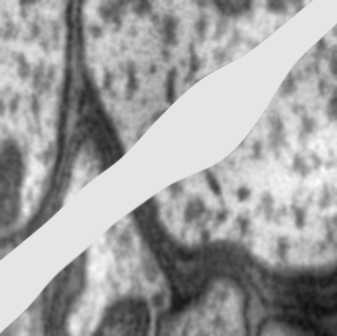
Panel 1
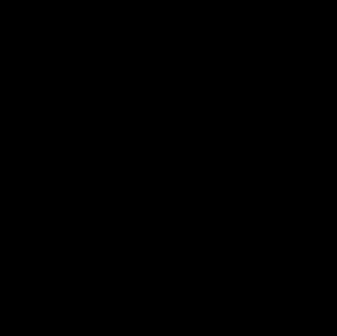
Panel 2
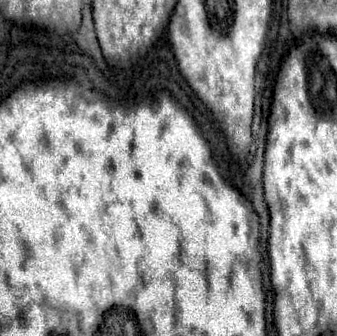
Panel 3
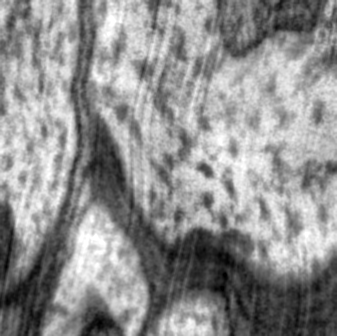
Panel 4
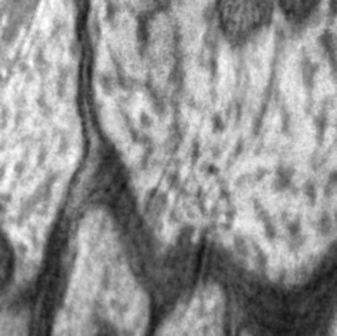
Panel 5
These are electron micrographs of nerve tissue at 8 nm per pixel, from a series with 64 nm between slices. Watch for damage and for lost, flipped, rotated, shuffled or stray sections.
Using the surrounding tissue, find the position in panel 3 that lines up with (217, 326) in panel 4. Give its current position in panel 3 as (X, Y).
(108, 21)

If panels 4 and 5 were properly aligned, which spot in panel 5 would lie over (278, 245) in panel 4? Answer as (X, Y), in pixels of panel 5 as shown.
(271, 241)

